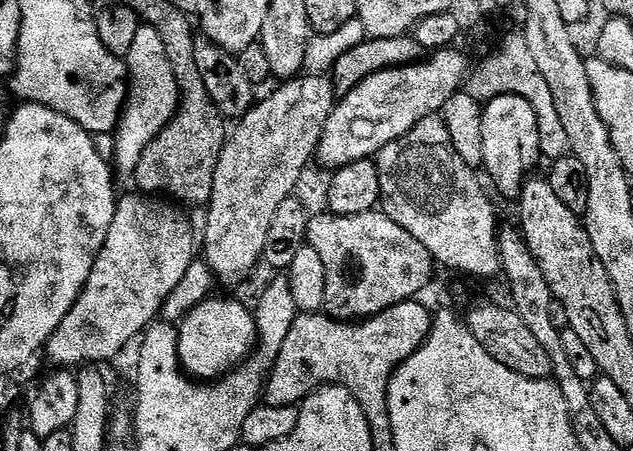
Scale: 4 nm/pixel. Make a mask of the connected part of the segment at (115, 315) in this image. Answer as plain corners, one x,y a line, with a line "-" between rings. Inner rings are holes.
140,195
120,197
109,237
85,289
49,339
49,360
58,369
97,366
105,362
101,360
115,359
158,319
171,290
183,282
183,274
195,263
199,236
193,233
192,222
175,205
168,204
173,203
168,199

